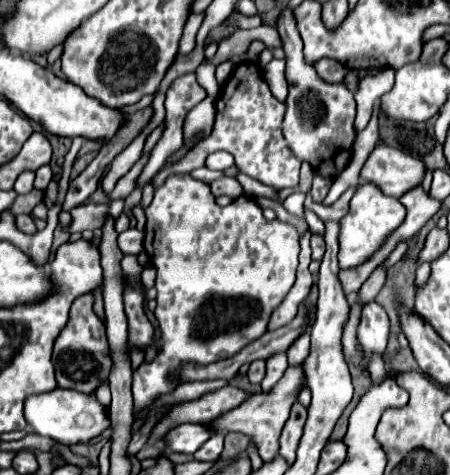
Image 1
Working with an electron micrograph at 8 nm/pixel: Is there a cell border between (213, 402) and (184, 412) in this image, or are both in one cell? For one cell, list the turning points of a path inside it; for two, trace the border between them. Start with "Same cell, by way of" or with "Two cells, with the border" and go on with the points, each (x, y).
Same cell, by way of (198, 404)

